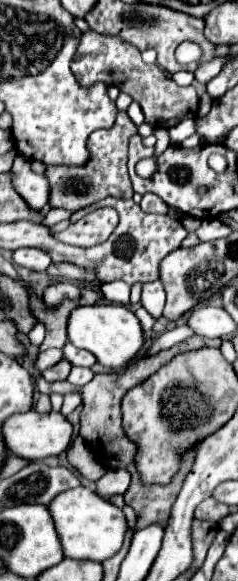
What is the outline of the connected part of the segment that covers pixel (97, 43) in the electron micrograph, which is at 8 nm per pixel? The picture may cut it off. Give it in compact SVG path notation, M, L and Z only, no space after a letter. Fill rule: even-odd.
M93 30L83 32L83 40L73 58L73 74L85 86L101 80L107 86L115 84L119 90L133 96L133 100L139 102L143 108L145 122L151 124L153 128L175 126L183 118L193 118L197 112L199 98L193 86L187 86L187 88L177 86L165 70L161 70L157 64L145 64L137 48L133 48L131 44L125 44L123 40L117 40L115 36L103 36Z

